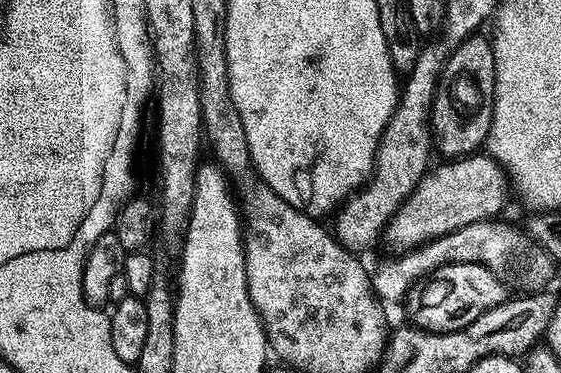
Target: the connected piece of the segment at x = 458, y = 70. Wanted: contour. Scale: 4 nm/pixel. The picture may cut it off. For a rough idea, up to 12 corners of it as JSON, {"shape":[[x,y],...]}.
{"shape":[[464,38],[430,111],[446,158],[477,153],[494,113],[494,45]]}

